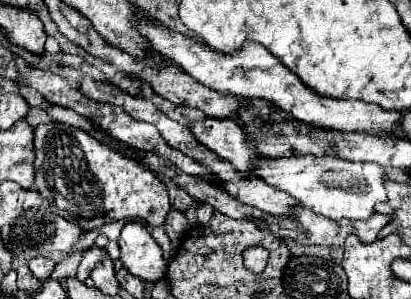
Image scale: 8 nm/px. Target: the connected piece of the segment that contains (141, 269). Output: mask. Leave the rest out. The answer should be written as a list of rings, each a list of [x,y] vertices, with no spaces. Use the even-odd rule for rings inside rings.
[[[126,222],[118,238],[120,262],[136,278],[144,282],[158,282],[164,278],[166,262],[162,250],[152,234],[140,222]]]

